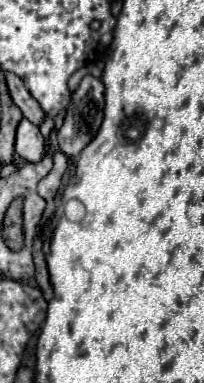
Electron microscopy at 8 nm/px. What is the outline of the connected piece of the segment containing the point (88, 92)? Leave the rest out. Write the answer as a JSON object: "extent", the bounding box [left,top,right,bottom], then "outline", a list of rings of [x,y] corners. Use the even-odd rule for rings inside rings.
{"extent":[56,74,104,158],"outline":[[[86,74],[68,104],[68,120],[56,134],[58,150],[76,158],[96,136],[104,116],[104,84],[100,78]]]}

